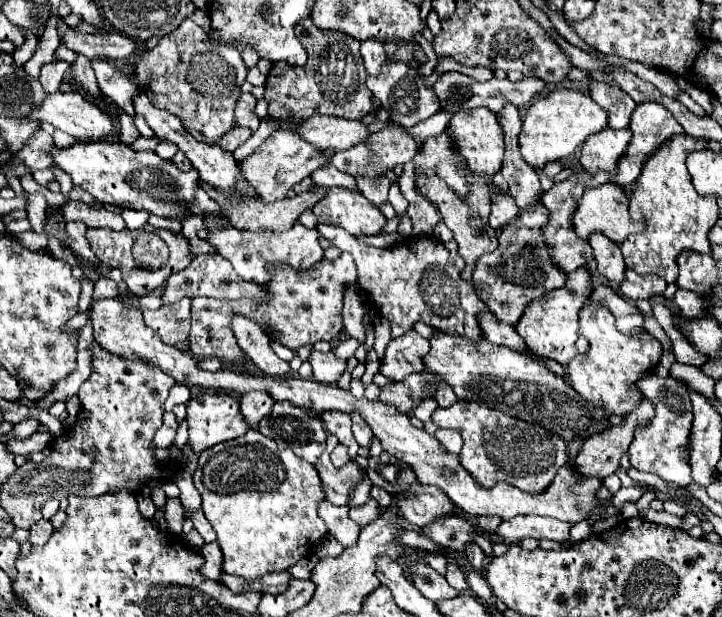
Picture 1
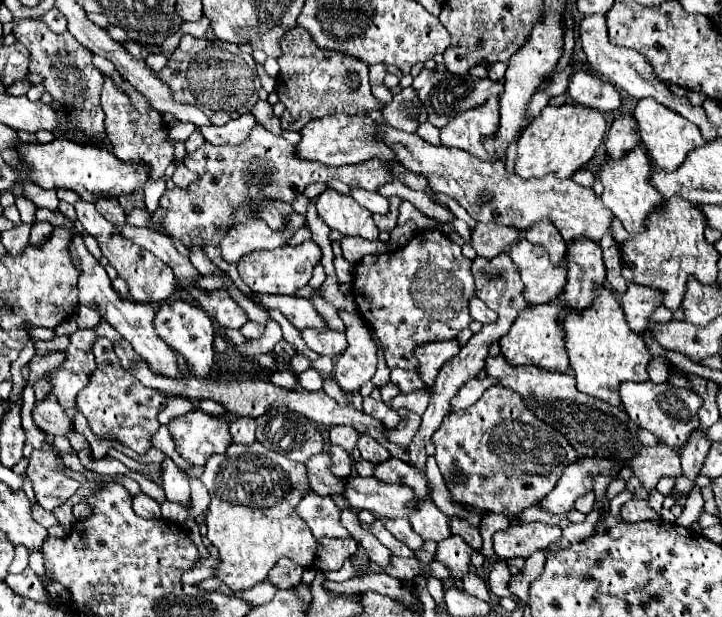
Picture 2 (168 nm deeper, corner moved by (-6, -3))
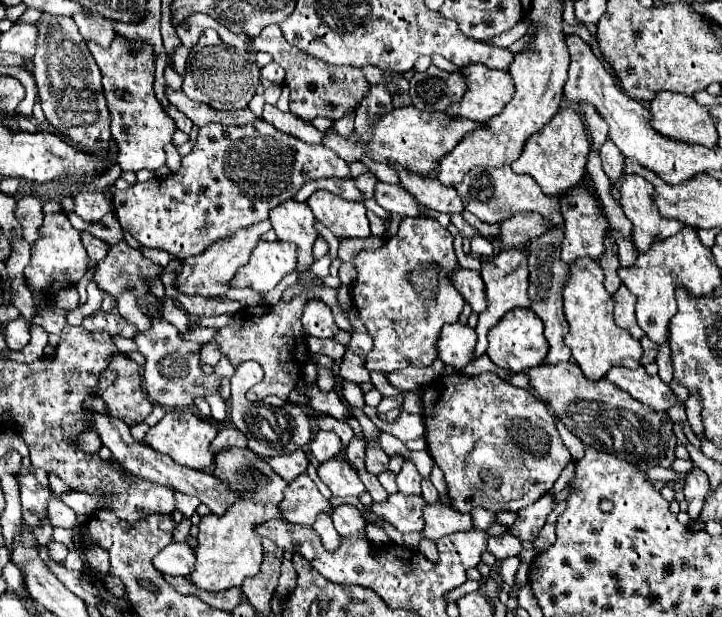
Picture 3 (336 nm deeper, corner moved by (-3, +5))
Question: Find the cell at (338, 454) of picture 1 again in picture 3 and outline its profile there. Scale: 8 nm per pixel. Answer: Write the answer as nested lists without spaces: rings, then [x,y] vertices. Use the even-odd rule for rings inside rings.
[[[317,431],[313,443],[311,443],[311,453],[315,459],[319,459],[319,463],[325,463],[333,457],[339,457],[343,451],[343,445],[339,441],[339,437],[331,431]]]

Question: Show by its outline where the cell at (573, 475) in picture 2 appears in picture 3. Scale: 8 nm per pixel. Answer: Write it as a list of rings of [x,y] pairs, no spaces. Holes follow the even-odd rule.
[[[545,493],[545,497],[537,499],[533,505],[519,509],[517,511],[517,521],[511,525],[511,533],[517,535],[521,541],[535,541],[537,533],[541,531],[541,527],[545,525],[545,519],[549,517],[549,513],[555,509],[557,501],[555,501],[555,493]]]

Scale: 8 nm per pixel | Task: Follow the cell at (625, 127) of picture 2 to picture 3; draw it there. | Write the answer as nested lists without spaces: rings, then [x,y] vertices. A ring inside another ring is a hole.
[[[605,141],[603,147],[599,149],[599,156],[603,161],[603,171],[607,173],[607,177],[611,179],[613,185],[617,185],[617,181],[623,175],[623,165],[625,165],[625,155],[613,145],[613,141]]]

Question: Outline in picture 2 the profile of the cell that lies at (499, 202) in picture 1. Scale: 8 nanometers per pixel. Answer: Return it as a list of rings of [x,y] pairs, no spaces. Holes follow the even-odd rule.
[[[382,125],[382,137],[388,145],[392,145],[406,169],[412,169],[414,173],[428,173],[430,189],[456,199],[478,223],[494,221],[496,225],[510,225],[526,231],[534,223],[548,219],[568,243],[584,235],[592,241],[600,241],[610,233],[612,211],[602,205],[592,189],[576,185],[574,181],[560,181],[552,175],[522,179],[516,173],[508,173],[502,161],[488,163],[460,149],[448,149],[444,145],[434,147],[416,133],[406,133],[388,125]]]

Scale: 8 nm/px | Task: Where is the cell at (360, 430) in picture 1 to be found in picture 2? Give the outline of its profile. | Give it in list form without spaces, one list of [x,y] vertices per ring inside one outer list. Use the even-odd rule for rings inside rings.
[[[360,435],[358,449],[360,449],[362,459],[368,461],[368,463],[374,463],[374,465],[380,465],[380,463],[384,463],[384,461],[390,459],[390,451],[388,451],[382,443],[374,441],[374,439],[368,437],[368,435]]]

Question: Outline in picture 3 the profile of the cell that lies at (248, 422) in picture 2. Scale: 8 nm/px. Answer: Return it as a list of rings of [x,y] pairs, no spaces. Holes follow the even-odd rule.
[[[231,425],[229,427],[223,427],[217,433],[217,437],[213,439],[211,449],[213,449],[213,453],[219,453],[221,449],[225,449],[229,445],[237,445],[237,447],[245,447],[247,445],[247,437],[237,427],[231,427]]]

